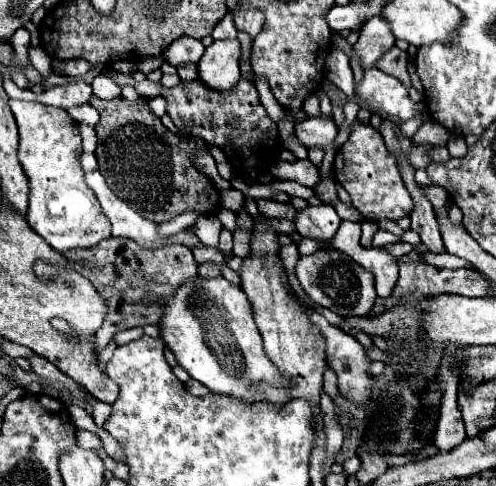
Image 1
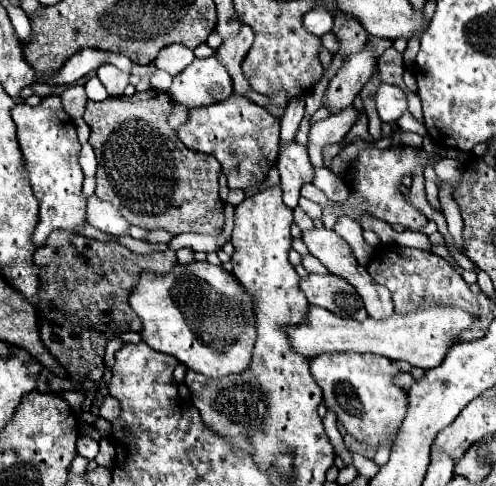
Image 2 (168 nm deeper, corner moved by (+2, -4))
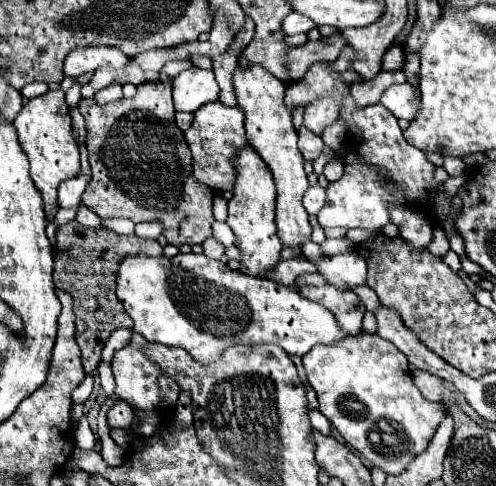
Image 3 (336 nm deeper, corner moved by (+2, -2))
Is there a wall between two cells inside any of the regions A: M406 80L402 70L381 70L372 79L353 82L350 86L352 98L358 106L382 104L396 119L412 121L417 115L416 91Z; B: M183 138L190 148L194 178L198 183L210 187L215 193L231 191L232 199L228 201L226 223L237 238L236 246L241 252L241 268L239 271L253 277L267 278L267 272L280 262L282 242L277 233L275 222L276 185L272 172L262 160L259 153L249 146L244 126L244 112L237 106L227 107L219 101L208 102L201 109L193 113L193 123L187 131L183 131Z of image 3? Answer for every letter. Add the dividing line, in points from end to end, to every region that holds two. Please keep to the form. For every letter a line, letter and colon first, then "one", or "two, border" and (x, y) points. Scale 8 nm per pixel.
A: two, border (405, 82), (392, 84), (381, 95), (380, 103)
B: two, border (248, 146), (243, 147), (232, 158), (235, 178), (231, 190)

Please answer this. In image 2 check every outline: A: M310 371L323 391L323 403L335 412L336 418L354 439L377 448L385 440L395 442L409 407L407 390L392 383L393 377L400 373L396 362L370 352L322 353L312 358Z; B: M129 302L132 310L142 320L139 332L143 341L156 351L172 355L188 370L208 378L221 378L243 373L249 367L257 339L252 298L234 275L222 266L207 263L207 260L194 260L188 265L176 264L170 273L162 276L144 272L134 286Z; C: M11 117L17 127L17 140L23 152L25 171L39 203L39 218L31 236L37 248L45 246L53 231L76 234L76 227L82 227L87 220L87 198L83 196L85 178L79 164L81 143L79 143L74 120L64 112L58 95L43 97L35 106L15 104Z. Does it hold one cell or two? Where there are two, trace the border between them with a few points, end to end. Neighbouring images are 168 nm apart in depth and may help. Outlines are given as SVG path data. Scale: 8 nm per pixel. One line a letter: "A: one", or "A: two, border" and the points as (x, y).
A: one
B: one
C: one

